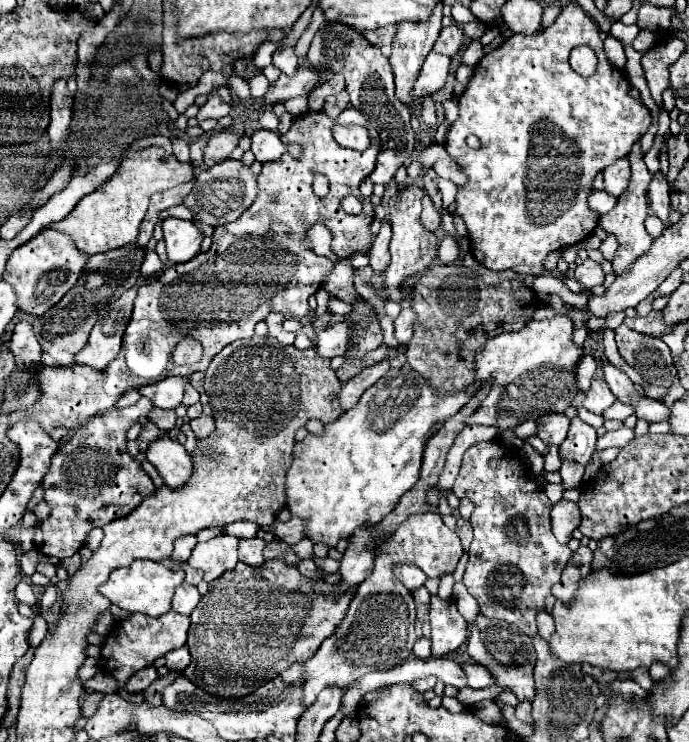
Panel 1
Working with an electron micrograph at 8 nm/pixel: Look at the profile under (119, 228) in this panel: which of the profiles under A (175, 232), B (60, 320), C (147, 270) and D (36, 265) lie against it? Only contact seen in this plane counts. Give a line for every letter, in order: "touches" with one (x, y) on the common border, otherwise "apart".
A: apart
B: touches (112, 249)
C: apart
D: touches (70, 240)

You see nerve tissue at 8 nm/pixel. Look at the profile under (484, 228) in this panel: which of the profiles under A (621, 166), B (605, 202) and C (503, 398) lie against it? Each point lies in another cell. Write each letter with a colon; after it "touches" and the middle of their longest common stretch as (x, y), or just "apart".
A: touches (613, 162)
B: touches (587, 204)
C: apart

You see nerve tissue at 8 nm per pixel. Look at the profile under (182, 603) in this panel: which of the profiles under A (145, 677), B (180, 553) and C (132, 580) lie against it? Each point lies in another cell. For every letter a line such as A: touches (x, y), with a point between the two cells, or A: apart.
A: apart
B: apart
C: touches (174, 593)

